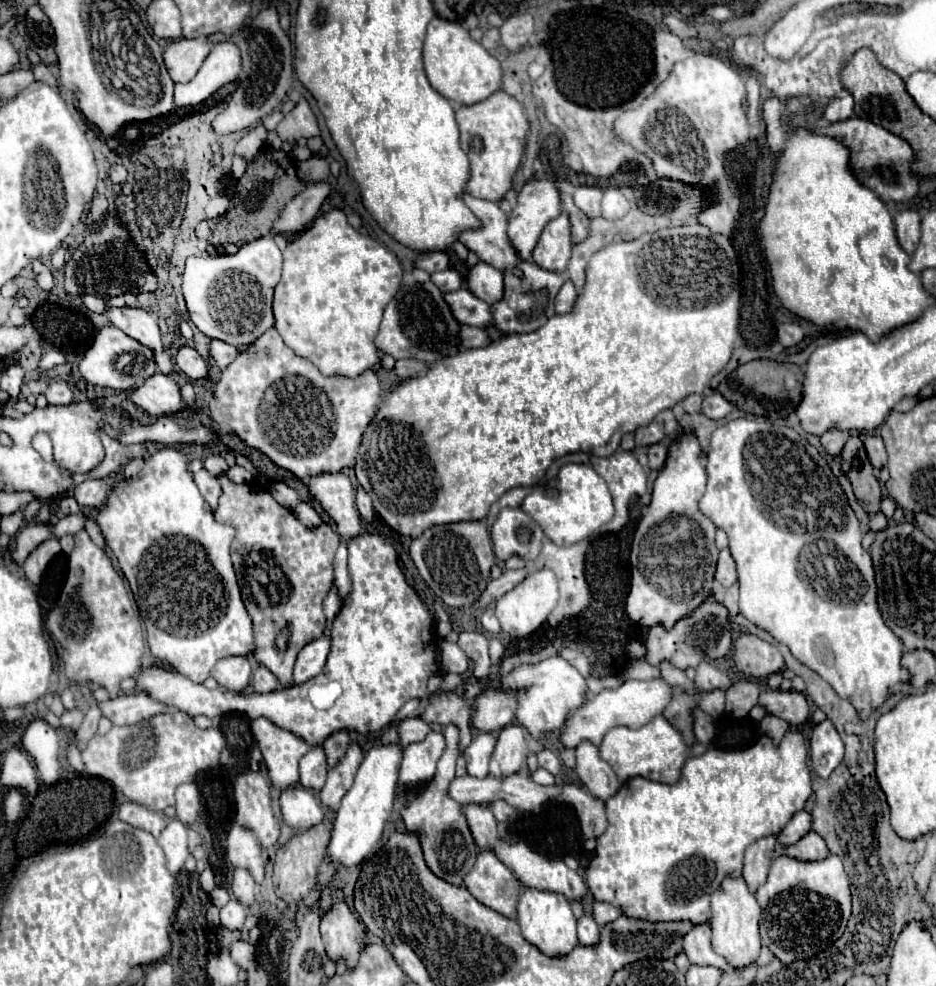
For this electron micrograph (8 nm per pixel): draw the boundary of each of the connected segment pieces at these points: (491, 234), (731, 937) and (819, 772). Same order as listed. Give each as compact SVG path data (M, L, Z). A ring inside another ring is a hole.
M463 193L463 201L481 221L481 227L463 231L459 235L459 241L467 249L475 251L481 261L497 267L499 271L505 267L513 269L519 257L507 239L507 215L495 201L477 199L469 193Z
M725 877L721 887L711 895L711 943L713 951L723 955L729 965L735 969L751 965L761 951L761 937L759 937L759 915L761 907L755 895L747 889L743 877Z
M825 719L819 723L809 739L809 749L811 749L811 767L817 777L827 779L831 771L841 763L843 759L843 743L837 731L833 731L833 723Z

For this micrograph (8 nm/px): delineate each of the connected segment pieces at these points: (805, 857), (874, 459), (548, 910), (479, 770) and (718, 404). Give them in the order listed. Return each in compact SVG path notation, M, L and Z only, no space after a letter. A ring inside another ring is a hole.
M809 831L795 845L789 845L785 849L785 853L789 857L795 857L795 859L801 859L801 861L819 861L819 859L825 859L825 857L831 855L825 841L823 841L823 837L817 835L815 831Z
M869 435L865 439L865 449L867 449L867 455L869 455L869 461L875 469L881 469L885 463L887 463L887 451L885 451L885 445L883 445L883 439L879 435Z
M527 887L519 897L517 913L519 913L517 921L521 925L523 937L529 943L533 943L539 951L543 951L545 955L557 957L557 955L565 955L573 947L577 947L577 921L571 911L569 899L565 895Z
M491 733L477 735L471 745L465 749L465 761L467 761L467 773L477 779L485 779L489 775L489 759L495 747L495 737Z
M713 393L705 397L701 403L701 413L709 419L723 419L731 409L731 403L721 393Z

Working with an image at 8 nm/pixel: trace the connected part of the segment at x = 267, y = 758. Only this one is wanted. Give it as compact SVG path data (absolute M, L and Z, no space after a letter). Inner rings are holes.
M265 717L253 720L251 729L273 787L287 789L299 783L299 759L309 745Z

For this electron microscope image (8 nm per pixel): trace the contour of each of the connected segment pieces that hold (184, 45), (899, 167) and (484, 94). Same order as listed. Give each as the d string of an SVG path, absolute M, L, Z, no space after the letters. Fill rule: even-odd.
M177 39L171 41L163 53L165 67L173 79L173 83L187 83L199 71L205 55L209 55L211 45L207 39Z
M849 117L845 121L813 129L813 133L839 139L851 153L849 167L857 181L871 189L881 201L909 201L917 195L917 179L911 173L913 149L903 139L897 139L897 135L859 117Z
M433 17L427 25L427 37L423 45L425 73L435 91L453 101L455 105L469 105L487 99L497 87L501 87L501 65L487 53L487 49L473 41L469 31L455 21Z

